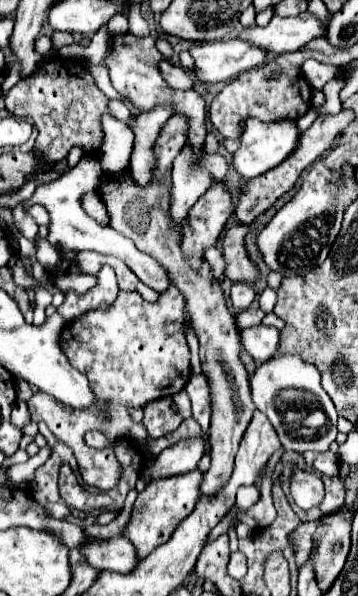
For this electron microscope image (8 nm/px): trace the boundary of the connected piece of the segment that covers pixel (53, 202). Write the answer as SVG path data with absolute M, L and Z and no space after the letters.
M84 154L80 158L80 162L66 174L62 174L56 182L52 184L46 184L42 188L38 188L32 196L32 204L42 204L46 206L46 210L50 212L50 234L48 234L48 240L50 244L56 248L56 244L62 248L62 250L94 250L98 254L110 254L110 256L116 256L120 260L126 262L126 266L146 284L150 286L152 290L156 292L162 292L166 286L170 286L168 282L168 276L166 276L166 270L148 254L140 252L128 238L124 238L122 234L118 234L114 228L110 226L100 226L94 218L86 216L86 212L82 210L80 206L80 198L90 192L90 190L96 190L98 186L98 180L102 176L102 168L100 168L100 162L98 158L94 158L92 154Z

